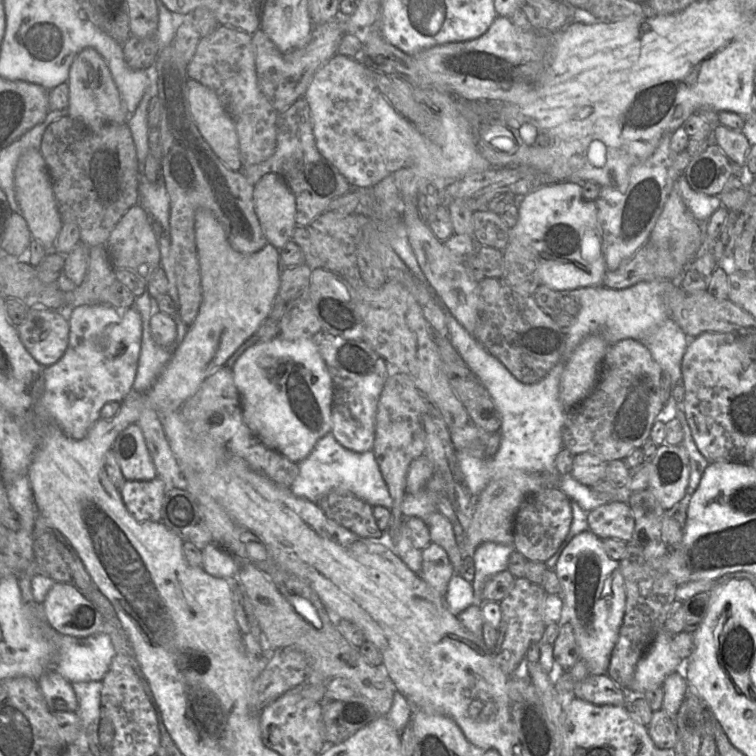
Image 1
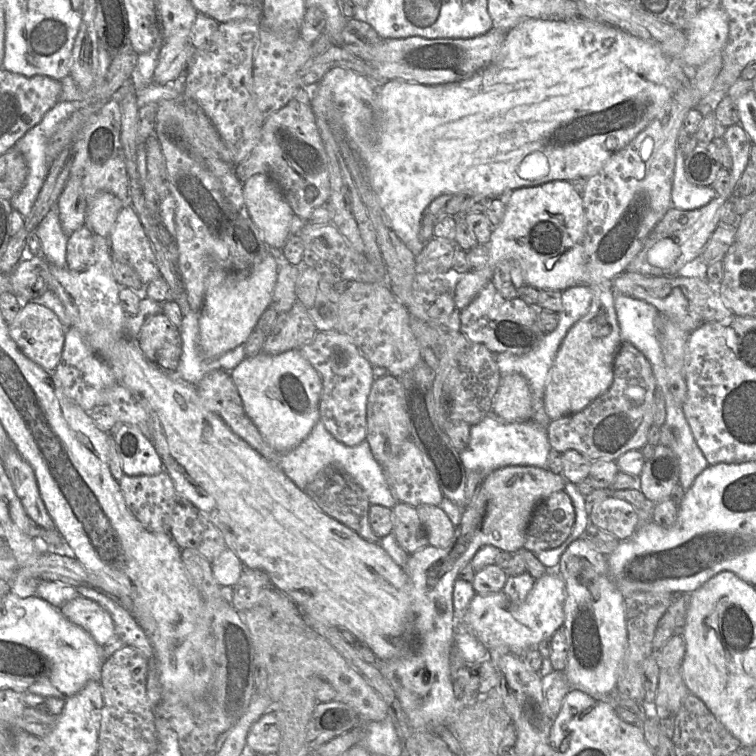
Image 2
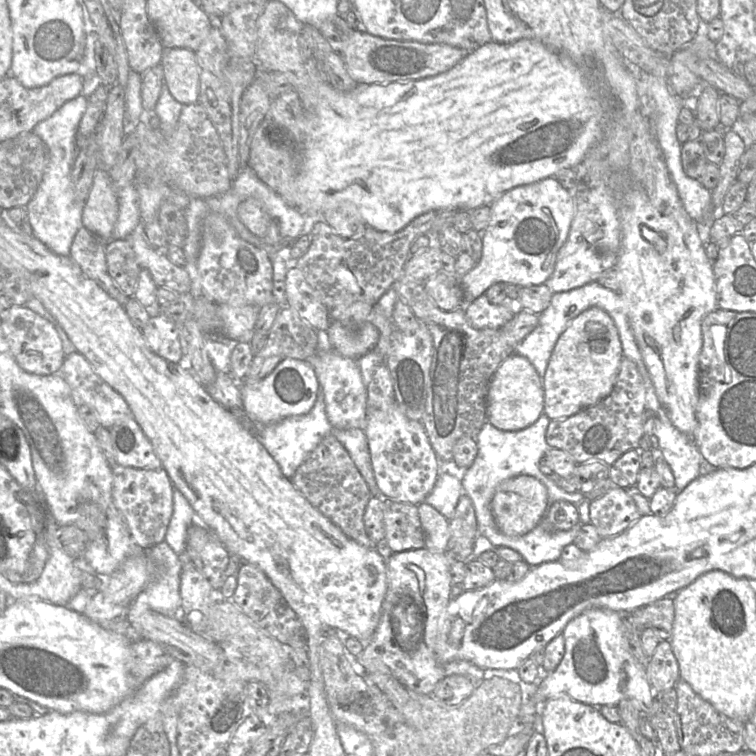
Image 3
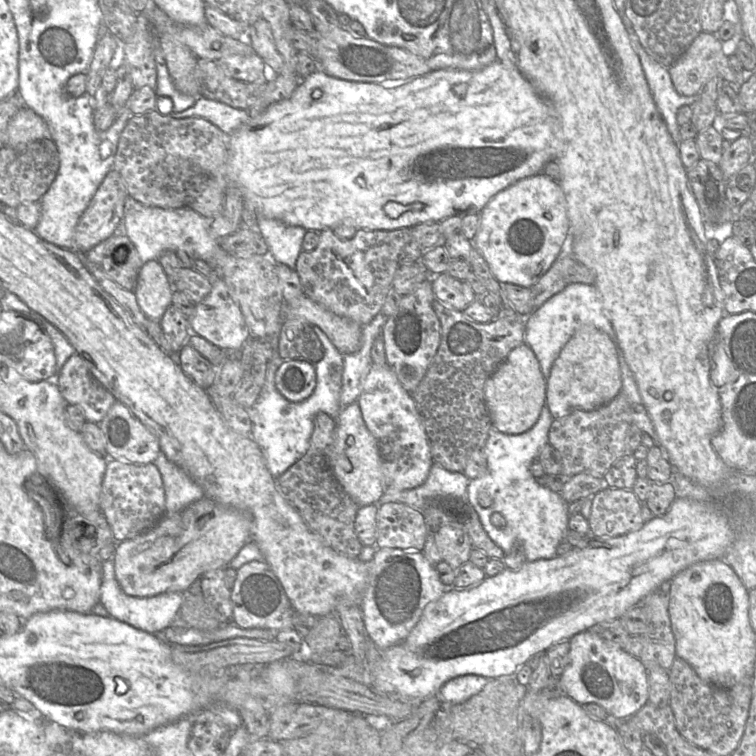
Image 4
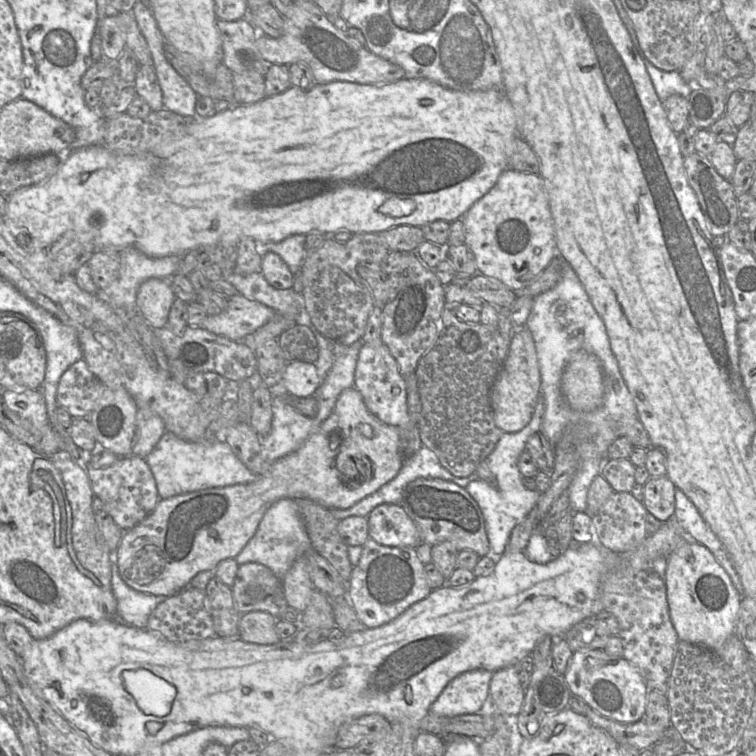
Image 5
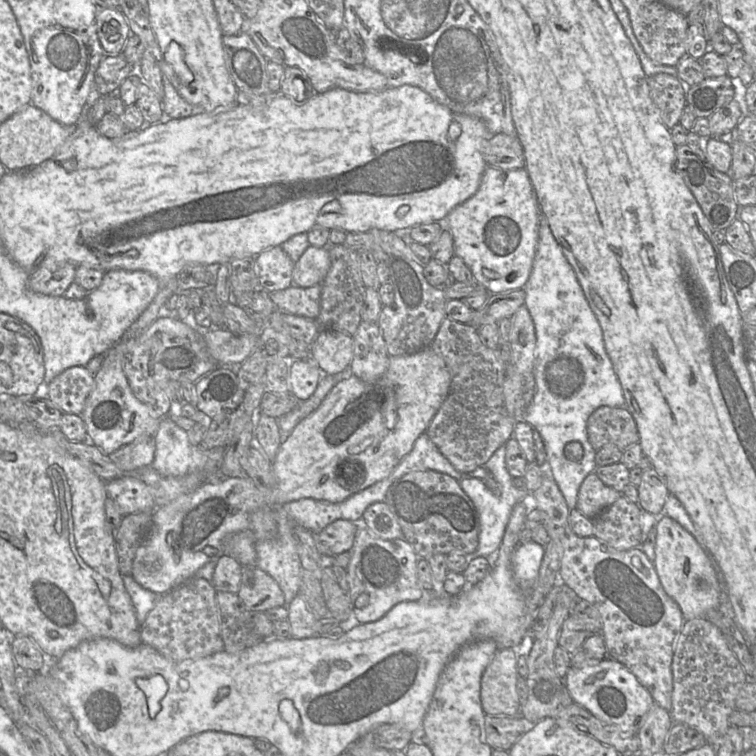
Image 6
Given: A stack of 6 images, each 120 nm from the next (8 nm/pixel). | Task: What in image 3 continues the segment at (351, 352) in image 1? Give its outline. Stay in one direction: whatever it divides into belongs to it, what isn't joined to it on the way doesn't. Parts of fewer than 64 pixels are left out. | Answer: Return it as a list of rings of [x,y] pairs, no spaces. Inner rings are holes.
[[[334,349],[316,353],[308,361],[312,365],[324,396],[325,411],[330,424],[337,429],[365,430],[367,387],[364,385],[356,359],[344,357]]]

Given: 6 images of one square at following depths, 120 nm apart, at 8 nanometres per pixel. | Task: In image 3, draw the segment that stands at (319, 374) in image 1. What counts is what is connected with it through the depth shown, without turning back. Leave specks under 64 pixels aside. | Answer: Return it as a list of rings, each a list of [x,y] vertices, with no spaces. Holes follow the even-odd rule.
[[[283,358],[270,374],[255,383],[240,383],[243,409],[254,424],[267,425],[308,413],[317,398],[319,382],[308,360]]]

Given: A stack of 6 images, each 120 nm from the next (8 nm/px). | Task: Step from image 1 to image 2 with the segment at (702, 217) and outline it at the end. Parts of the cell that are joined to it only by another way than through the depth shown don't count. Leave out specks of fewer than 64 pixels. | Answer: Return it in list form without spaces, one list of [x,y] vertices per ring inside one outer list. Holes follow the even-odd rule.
[[[677,145],[672,182],[672,205],[681,210],[698,209],[717,196],[711,186],[697,186],[692,184],[685,173],[685,156]]]

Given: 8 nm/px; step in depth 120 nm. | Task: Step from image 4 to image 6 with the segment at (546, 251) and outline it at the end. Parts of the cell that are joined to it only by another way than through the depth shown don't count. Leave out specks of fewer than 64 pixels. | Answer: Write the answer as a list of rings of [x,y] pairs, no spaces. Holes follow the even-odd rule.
[[[489,165],[477,192],[449,213],[444,227],[453,237],[454,255],[469,267],[474,281],[490,294],[498,294],[523,289],[527,283],[538,245],[540,216],[536,194],[527,171],[524,168],[503,170]]]

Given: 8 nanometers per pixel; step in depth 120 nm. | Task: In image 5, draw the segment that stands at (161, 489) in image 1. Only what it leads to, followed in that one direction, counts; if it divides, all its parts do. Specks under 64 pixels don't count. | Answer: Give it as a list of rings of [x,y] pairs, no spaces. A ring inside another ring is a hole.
[[[140,456],[120,457],[114,464],[104,468],[87,468],[94,496],[105,505],[116,524],[124,531],[131,529],[143,521],[156,507],[160,500],[154,475],[146,462]]]

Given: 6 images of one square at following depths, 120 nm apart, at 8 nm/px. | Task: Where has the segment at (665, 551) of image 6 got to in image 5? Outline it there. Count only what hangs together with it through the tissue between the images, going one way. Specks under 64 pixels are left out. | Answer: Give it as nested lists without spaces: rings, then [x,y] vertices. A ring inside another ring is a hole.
[[[692,538],[683,539],[667,557],[664,582],[670,619],[679,640],[715,651],[735,633],[741,598],[706,546]]]

